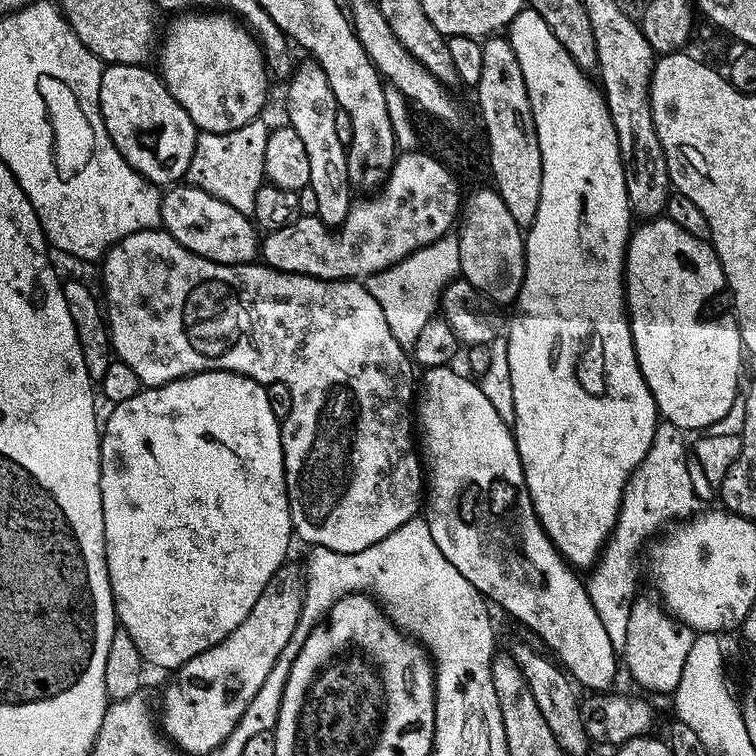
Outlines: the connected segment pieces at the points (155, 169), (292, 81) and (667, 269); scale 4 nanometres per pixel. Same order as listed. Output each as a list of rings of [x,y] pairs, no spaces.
[[[144,64],[107,65],[100,73],[98,102],[106,134],[138,175],[157,186],[172,186],[187,177],[198,129],[153,69]]]
[[[307,62],[301,68],[297,67],[287,81],[288,87],[288,120],[287,123],[302,138],[302,146],[306,146],[306,158],[310,161],[310,182],[308,187],[314,190],[318,197],[318,210],[315,216],[323,224],[333,230],[339,229],[348,216],[354,203],[354,189],[347,176],[347,154],[348,149],[342,142],[338,142],[338,133],[334,126],[334,118],[338,111],[334,90],[330,90],[330,82],[326,82],[326,74],[315,62]]]
[[[655,218],[649,219],[640,225],[642,225],[640,229],[637,227],[635,231],[629,235],[628,255],[624,257],[624,282],[626,285],[626,303],[628,305],[628,324],[632,327],[632,341],[634,342],[634,350],[638,358],[638,366],[642,370],[642,378],[654,398],[657,413],[659,413],[667,423],[681,430],[689,430],[688,428],[706,430],[711,424],[718,422],[718,418],[722,418],[722,414],[726,414],[726,410],[730,410],[732,403],[738,399],[738,389],[741,387],[740,356],[742,357],[742,345],[740,342],[740,326],[731,315],[724,316],[721,320],[715,320],[714,317],[707,316],[707,314],[704,313],[708,308],[708,303],[710,303],[720,291],[722,293],[725,291],[726,281],[724,278],[724,268],[720,264],[720,260],[716,256],[716,250],[712,247],[711,243],[694,238],[694,234],[682,230],[673,220]]]

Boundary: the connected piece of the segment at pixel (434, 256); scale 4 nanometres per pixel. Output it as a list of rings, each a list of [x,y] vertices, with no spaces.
[[[449,234],[414,250],[394,267],[384,268],[367,277],[367,290],[374,294],[374,302],[382,306],[382,314],[386,314],[386,326],[390,326],[406,350],[414,346],[418,330],[422,330],[422,326],[426,326],[426,322],[437,315],[444,287],[457,279],[459,271],[458,235]]]

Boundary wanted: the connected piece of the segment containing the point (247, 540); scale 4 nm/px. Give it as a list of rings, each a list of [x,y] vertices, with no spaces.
[[[197,372],[195,376],[183,376],[181,380],[164,384],[161,388],[141,387],[134,398],[126,398],[126,402],[115,405],[108,421],[103,421],[100,479],[106,483],[100,493],[104,511],[104,557],[119,627],[134,638],[134,646],[138,646],[138,654],[142,654],[145,665],[175,670],[190,662],[190,658],[225,640],[235,628],[242,626],[246,614],[254,610],[258,594],[266,590],[266,582],[270,582],[270,578],[274,578],[276,571],[289,559],[288,543],[294,540],[294,533],[288,491],[284,485],[281,421],[278,416],[276,420],[268,392],[265,385],[237,372]]]

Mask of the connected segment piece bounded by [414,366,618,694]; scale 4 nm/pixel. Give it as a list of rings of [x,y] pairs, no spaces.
[[[452,366],[427,369],[423,373],[424,381],[421,384],[419,381],[418,403],[414,408],[414,420],[418,425],[418,448],[422,453],[423,467],[426,469],[426,512],[428,508],[426,519],[430,526],[430,538],[434,538],[434,546],[438,546],[438,550],[442,550],[442,558],[446,558],[446,562],[450,562],[450,566],[454,566],[454,570],[458,570],[458,574],[462,574],[462,578],[466,578],[466,582],[470,582],[470,586],[477,588],[481,596],[487,598],[493,605],[496,603],[502,611],[509,612],[518,623],[525,624],[549,648],[547,651],[559,661],[564,671],[581,689],[588,688],[584,690],[591,690],[596,694],[603,693],[605,690],[611,689],[608,687],[616,680],[618,650],[610,642],[610,634],[606,634],[606,629],[598,619],[598,610],[594,610],[594,602],[590,602],[585,581],[576,577],[579,575],[552,545],[552,540],[546,534],[546,530],[541,526],[540,520],[536,516],[526,486],[520,455],[516,449],[516,437],[513,429],[500,417],[498,410],[494,410],[494,406],[490,406],[490,398],[486,398],[486,394],[482,394],[479,383],[475,379],[467,380],[462,373],[455,372],[454,369],[455,367]]]

